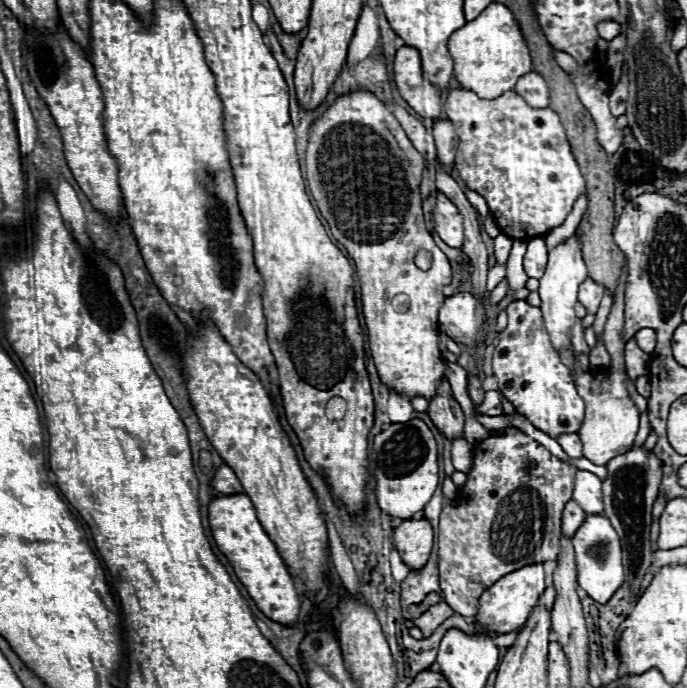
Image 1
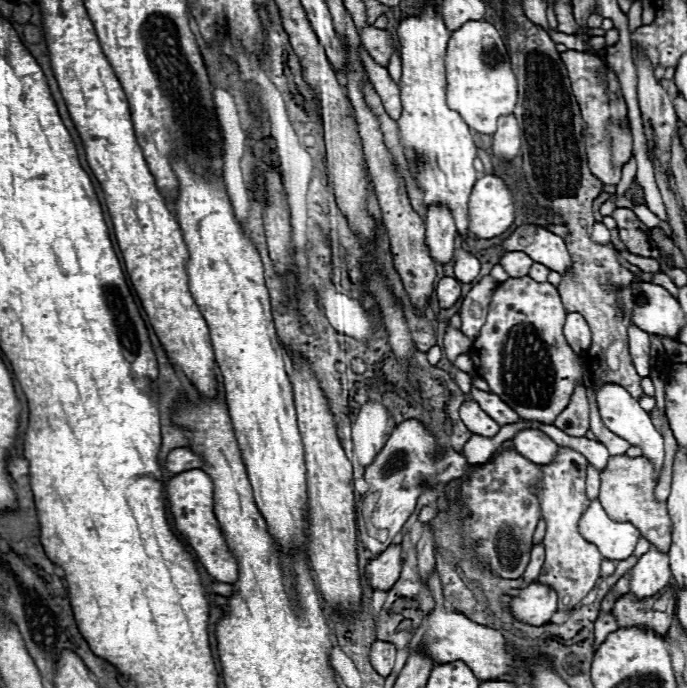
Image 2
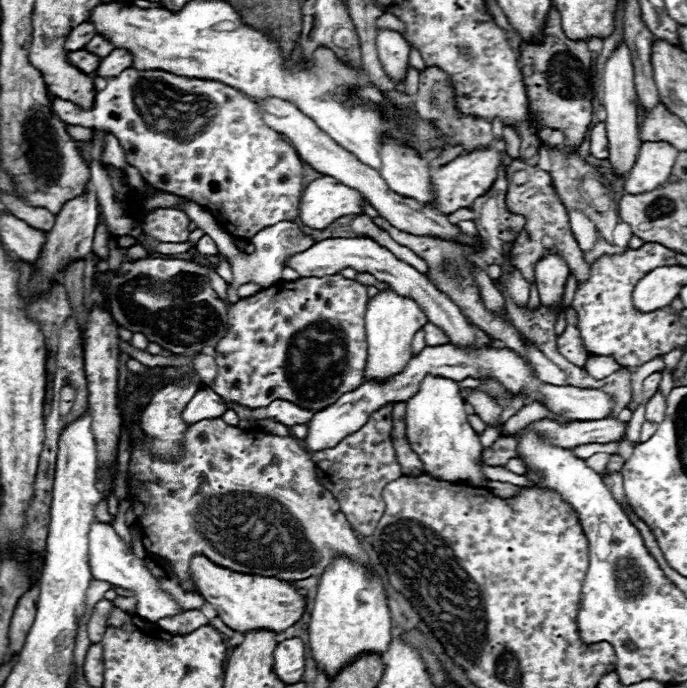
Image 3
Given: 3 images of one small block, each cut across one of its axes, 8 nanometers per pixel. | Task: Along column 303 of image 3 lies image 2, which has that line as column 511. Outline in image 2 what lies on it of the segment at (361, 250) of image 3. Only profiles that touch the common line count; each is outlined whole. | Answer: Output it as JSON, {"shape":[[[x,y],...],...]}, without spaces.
{"shape":[[[504,252],[500,264],[512,278],[522,278],[530,272],[530,264],[534,264],[534,260],[530,260],[524,252]]]}

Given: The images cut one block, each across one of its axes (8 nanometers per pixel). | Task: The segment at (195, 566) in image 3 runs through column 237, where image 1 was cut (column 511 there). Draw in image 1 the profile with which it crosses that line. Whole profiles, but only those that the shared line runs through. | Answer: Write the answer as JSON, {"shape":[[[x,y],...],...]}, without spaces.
{"shape":[[[530,564],[530,566],[518,568],[518,570],[502,576],[494,586],[490,586],[480,596],[476,622],[482,628],[498,632],[498,634],[506,634],[506,632],[518,630],[528,620],[528,614],[538,604],[538,598],[544,594],[544,588],[546,588],[544,580],[546,580],[546,574],[544,574],[544,566],[542,564]]]}

